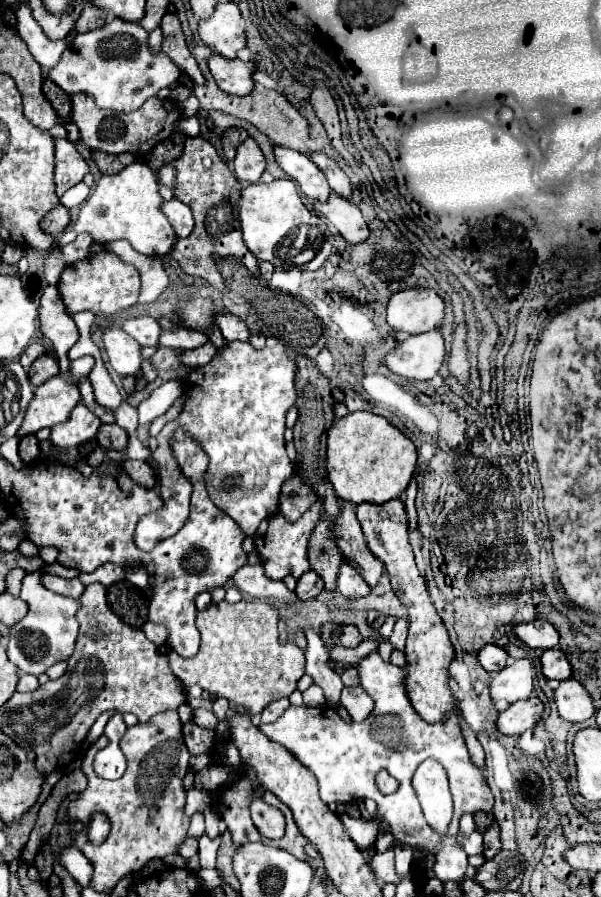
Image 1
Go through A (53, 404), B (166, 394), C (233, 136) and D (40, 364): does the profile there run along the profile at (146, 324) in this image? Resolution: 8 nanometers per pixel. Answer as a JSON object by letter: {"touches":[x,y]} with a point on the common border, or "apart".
{"A":"apart","B":"apart","C":"apart","D":"apart"}

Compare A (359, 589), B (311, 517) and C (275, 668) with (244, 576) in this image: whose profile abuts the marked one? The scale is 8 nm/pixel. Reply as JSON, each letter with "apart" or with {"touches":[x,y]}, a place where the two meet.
{"A":"apart","B":{"touches":[267,575]},"C":{"touches":[256,599]}}

